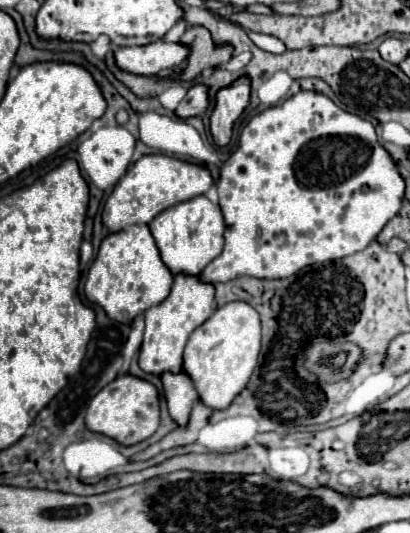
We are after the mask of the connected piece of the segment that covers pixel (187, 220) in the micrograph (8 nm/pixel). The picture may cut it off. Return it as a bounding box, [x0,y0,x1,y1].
[149,196,223,274]

